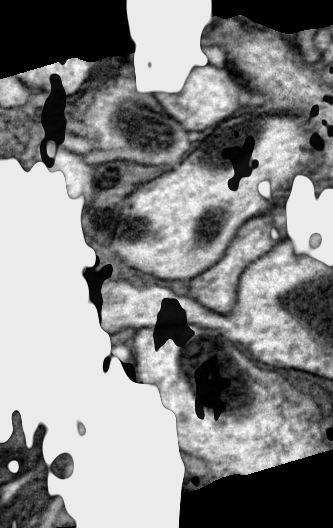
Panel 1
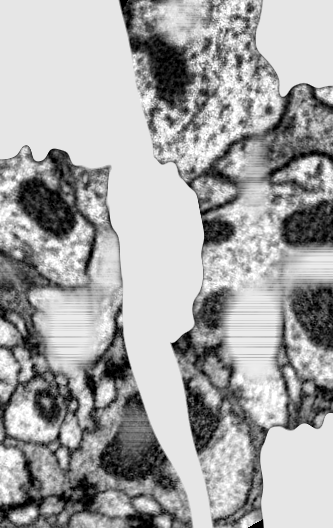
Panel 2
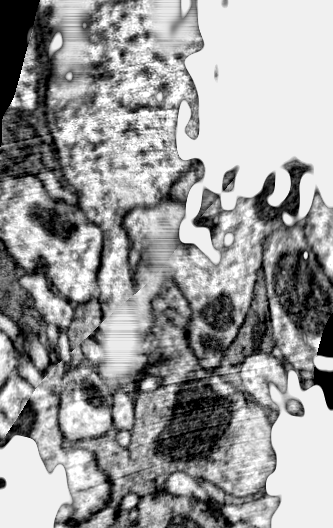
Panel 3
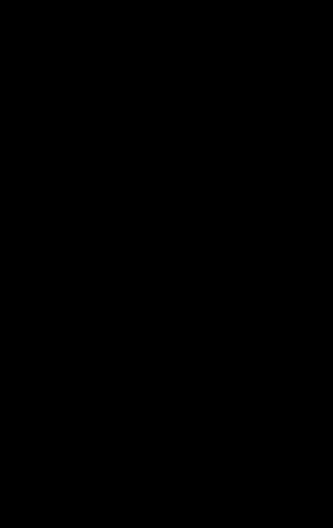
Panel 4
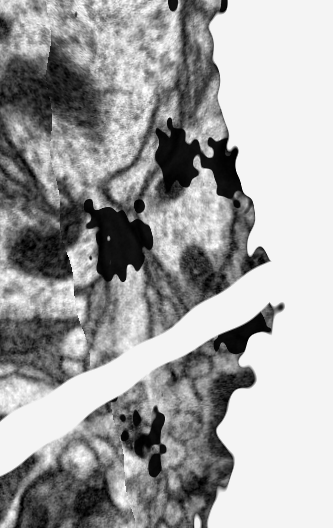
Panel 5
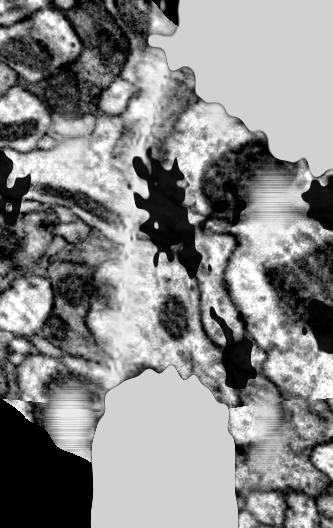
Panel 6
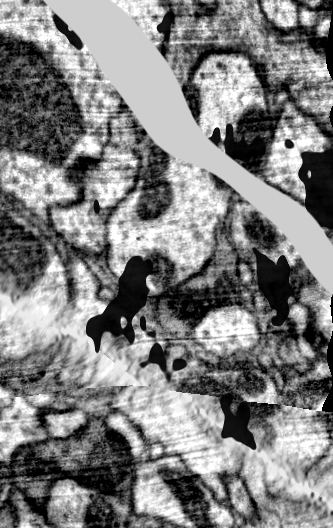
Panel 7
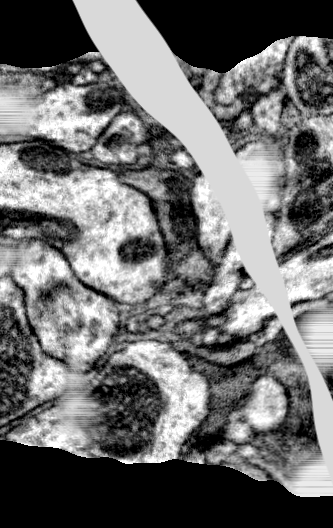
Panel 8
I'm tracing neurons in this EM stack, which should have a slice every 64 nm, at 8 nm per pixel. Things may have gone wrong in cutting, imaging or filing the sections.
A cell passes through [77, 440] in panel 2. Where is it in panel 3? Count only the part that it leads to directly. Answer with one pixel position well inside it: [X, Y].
[124, 420]

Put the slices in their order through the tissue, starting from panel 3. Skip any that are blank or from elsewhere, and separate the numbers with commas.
3, 2, 5, 1, 6, 7, 8

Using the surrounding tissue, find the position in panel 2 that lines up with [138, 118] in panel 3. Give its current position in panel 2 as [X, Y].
[188, 103]

